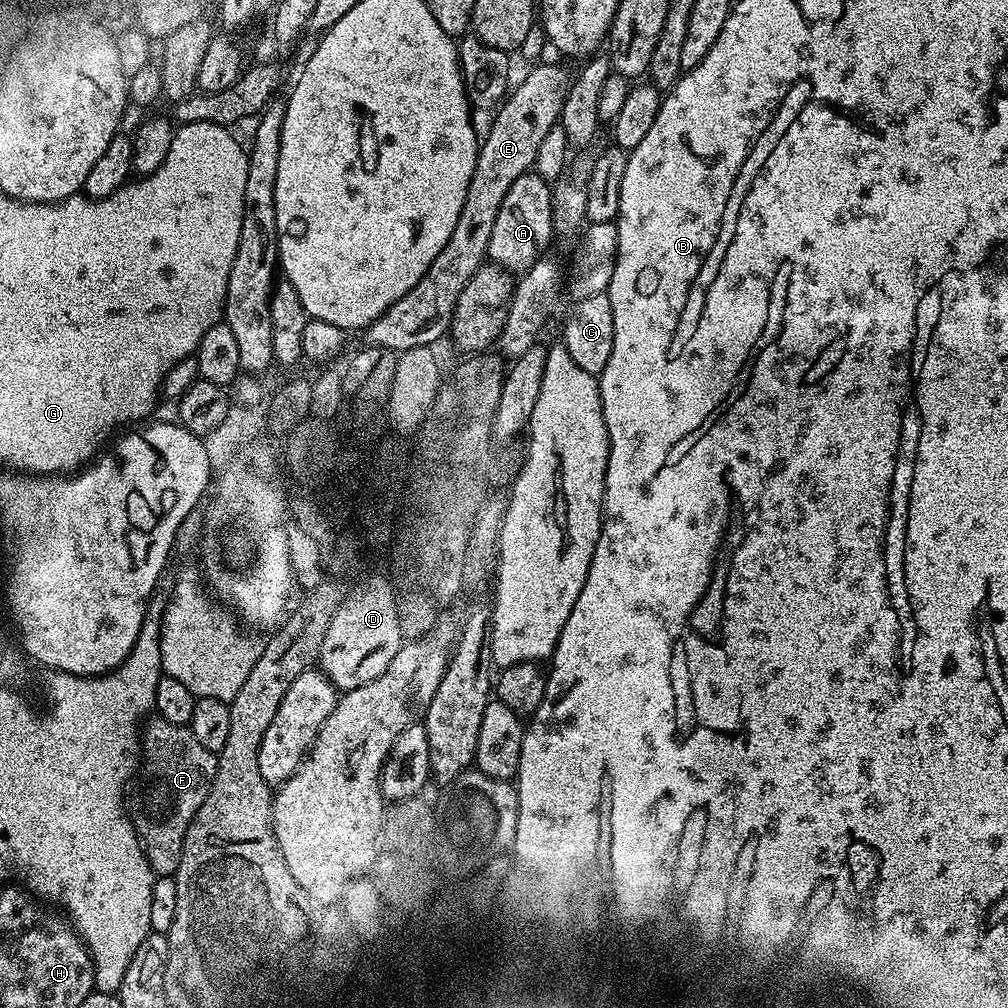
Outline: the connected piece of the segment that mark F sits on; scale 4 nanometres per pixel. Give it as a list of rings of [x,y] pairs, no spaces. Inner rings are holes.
[[[159,718],[145,723],[142,728],[142,759],[138,765],[138,783],[136,793],[131,793],[127,805],[128,814],[132,817],[132,825],[140,840],[140,849],[148,859],[148,865],[156,876],[175,877],[178,866],[182,862],[182,846],[186,838],[186,830],[198,814],[202,802],[206,802],[206,794],[216,777],[217,753],[206,750],[206,746],[198,743],[198,738],[189,730],[186,724],[166,722]]]

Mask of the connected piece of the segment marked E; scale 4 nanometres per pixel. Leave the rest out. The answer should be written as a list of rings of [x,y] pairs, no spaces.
[[[540,64],[537,68],[530,69],[525,74],[524,81],[517,88],[515,85],[503,103],[495,109],[496,117],[493,118],[488,133],[485,136],[483,133],[479,141],[474,174],[470,178],[470,190],[466,190],[466,202],[462,202],[462,214],[458,214],[458,223],[454,225],[454,234],[450,234],[450,242],[442,246],[442,254],[434,258],[430,270],[426,270],[424,277],[397,304],[387,308],[375,322],[363,329],[363,343],[367,347],[388,348],[391,352],[399,354],[411,348],[436,346],[443,336],[445,339],[449,335],[458,294],[466,290],[470,278],[474,278],[476,271],[486,263],[490,234],[494,234],[494,221],[498,218],[498,210],[502,210],[502,198],[506,198],[506,193],[515,179],[535,165],[540,143],[552,128],[557,127],[569,83],[570,72],[568,76],[566,69],[559,68],[556,64]]]

